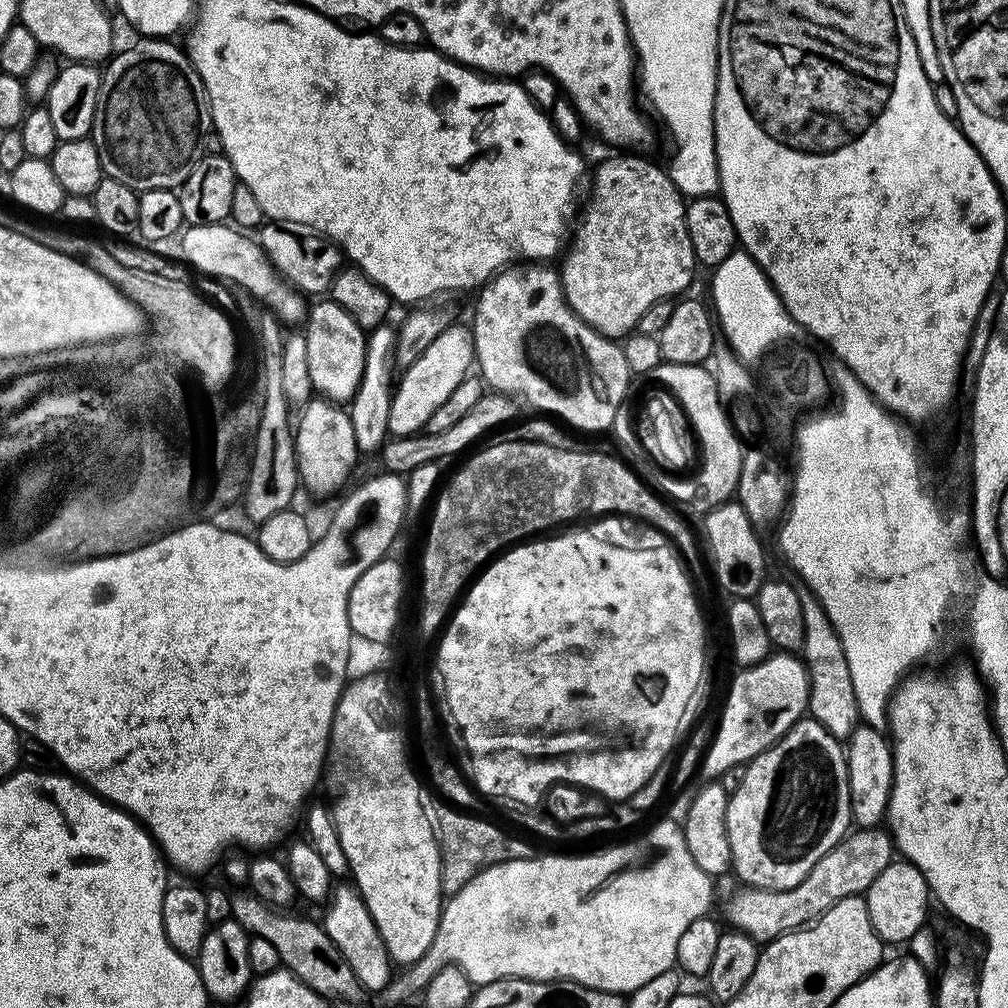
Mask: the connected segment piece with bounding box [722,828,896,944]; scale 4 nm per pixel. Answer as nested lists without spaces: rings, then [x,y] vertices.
[[[884,828],[857,829],[844,837],[817,862],[810,874],[795,888],[774,892],[768,889],[739,889],[722,908],[729,927],[765,944],[769,940],[813,923],[817,917],[844,897],[865,893],[874,878],[892,863],[896,848]]]

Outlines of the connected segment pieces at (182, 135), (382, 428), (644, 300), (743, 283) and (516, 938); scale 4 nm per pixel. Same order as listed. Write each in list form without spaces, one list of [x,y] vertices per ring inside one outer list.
[[[140,38],[133,48],[128,48],[125,52],[117,51],[115,55],[107,61],[106,67],[103,69],[100,77],[100,93],[98,94],[98,102],[96,103],[96,113],[94,114],[94,122],[90,139],[92,144],[98,150],[98,158],[100,159],[100,167],[103,175],[109,180],[117,180],[126,186],[133,188],[137,194],[149,192],[150,190],[162,190],[163,188],[179,189],[181,184],[186,182],[186,178],[192,173],[192,166],[198,159],[196,151],[200,148],[200,107],[203,109],[208,103],[208,91],[204,88],[202,78],[198,74],[198,70],[188,58],[187,51],[178,49],[164,38]]]
[[[383,324],[381,326],[377,326],[375,329],[373,329],[368,335],[367,335],[367,356],[366,356],[366,362],[364,363],[364,370],[363,370],[363,378],[362,382],[359,384],[359,389],[356,391],[355,398],[350,402],[348,413],[351,418],[351,425],[354,428],[354,438],[355,438],[355,444],[357,451],[361,454],[372,454],[375,455],[376,453],[379,453],[382,445],[386,443],[388,437],[389,437],[389,414],[392,412],[392,385],[394,382],[394,376],[392,380],[392,368],[394,369],[394,355],[395,355],[395,346],[396,346],[396,333],[397,331],[392,327],[392,329],[389,327],[388,324]]]
[[[616,154],[616,157],[613,160],[604,160],[600,165],[596,168],[596,177],[592,180],[592,201],[589,202],[588,205],[584,208],[584,217],[580,220],[580,225],[575,225],[574,235],[571,237],[570,243],[567,245],[566,251],[563,253],[564,256],[564,265],[559,265],[558,271],[560,273],[560,284],[564,287],[564,297],[568,300],[569,306],[578,314],[578,318],[582,318],[586,323],[592,325],[592,329],[596,332],[600,332],[603,336],[607,336],[609,338],[624,338],[629,335],[639,325],[640,319],[642,318],[642,314],[646,314],[646,310],[650,310],[650,306],[654,306],[654,302],[656,300],[672,300],[673,298],[679,297],[681,294],[679,292],[684,292],[688,287],[692,284],[692,279],[696,276],[696,271],[698,271],[698,265],[696,263],[696,255],[694,254],[694,250],[692,249],[692,243],[690,242],[690,234],[686,230],[686,214],[684,213],[686,207],[685,197],[679,192],[676,188],[675,182],[672,181],[671,176],[668,175],[667,171],[663,167],[659,168],[656,164],[651,164],[648,160],[639,160],[639,155],[636,154]]]
[[[732,252],[730,258],[726,258],[726,262],[716,267],[711,276],[710,304],[714,309],[719,331],[740,361],[760,360],[775,344],[790,339],[798,332],[796,321],[784,309],[784,303],[773,290],[772,283],[765,278],[764,271],[755,264],[747,252]]]
[[[664,820],[661,824],[656,824],[644,837],[641,838],[637,844],[620,844],[617,848],[608,848],[605,852],[598,852],[602,850],[596,850],[593,856],[586,856],[588,854],[577,854],[568,857],[556,857],[548,858],[541,855],[539,859],[534,860],[512,860],[506,861],[500,864],[490,864],[488,867],[482,867],[475,873],[472,880],[466,882],[464,886],[457,893],[449,895],[446,903],[443,905],[440,913],[440,925],[436,931],[436,937],[432,943],[431,955],[437,956],[440,962],[444,964],[455,964],[457,968],[462,969],[466,974],[466,978],[472,981],[473,985],[479,986],[481,984],[489,984],[495,980],[507,980],[509,978],[515,978],[518,980],[546,980],[549,982],[555,982],[557,980],[570,980],[573,985],[581,986],[585,984],[585,989],[591,990],[597,988],[603,992],[618,992],[621,994],[634,993],[640,986],[644,986],[652,978],[658,977],[658,974],[662,974],[664,971],[671,969],[676,964],[676,951],[678,950],[678,938],[682,938],[682,934],[686,934],[686,926],[690,926],[690,922],[707,917],[709,915],[708,907],[712,904],[712,884],[714,884],[713,877],[707,876],[704,871],[698,867],[694,862],[694,858],[690,858],[690,850],[686,846],[686,838],[682,831],[681,825],[676,824],[672,820]]]

